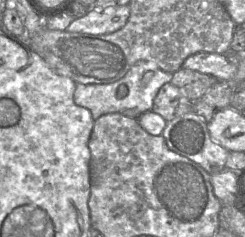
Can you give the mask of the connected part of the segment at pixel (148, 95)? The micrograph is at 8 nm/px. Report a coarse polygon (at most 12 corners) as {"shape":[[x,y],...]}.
{"shape":[[136,62],[109,84],[77,83],[76,105],[93,120],[152,111],[173,73]]}

